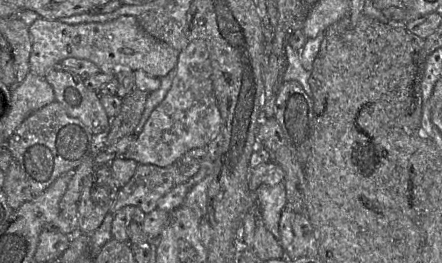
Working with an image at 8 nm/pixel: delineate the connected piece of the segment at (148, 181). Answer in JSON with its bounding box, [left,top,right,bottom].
[110,164,175,214]

